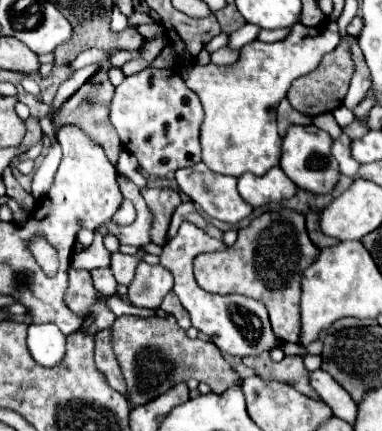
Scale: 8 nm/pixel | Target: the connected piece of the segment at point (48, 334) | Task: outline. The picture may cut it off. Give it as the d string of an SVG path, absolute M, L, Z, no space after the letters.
M30 324L26 344L40 366L52 368L64 358L66 336L54 324Z

